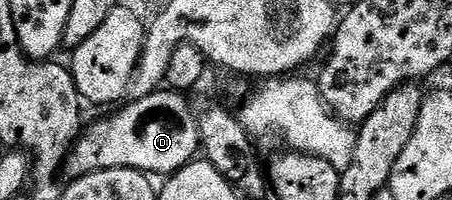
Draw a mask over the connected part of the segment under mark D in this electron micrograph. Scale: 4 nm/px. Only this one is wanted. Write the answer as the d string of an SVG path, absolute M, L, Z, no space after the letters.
M159 88L148 96L133 99L131 106L123 105L123 110L107 122L87 125L66 158L65 177L73 180L112 168L140 170L147 176L169 176L183 170L195 161L202 144L196 110L186 103L186 98L185 93Z

